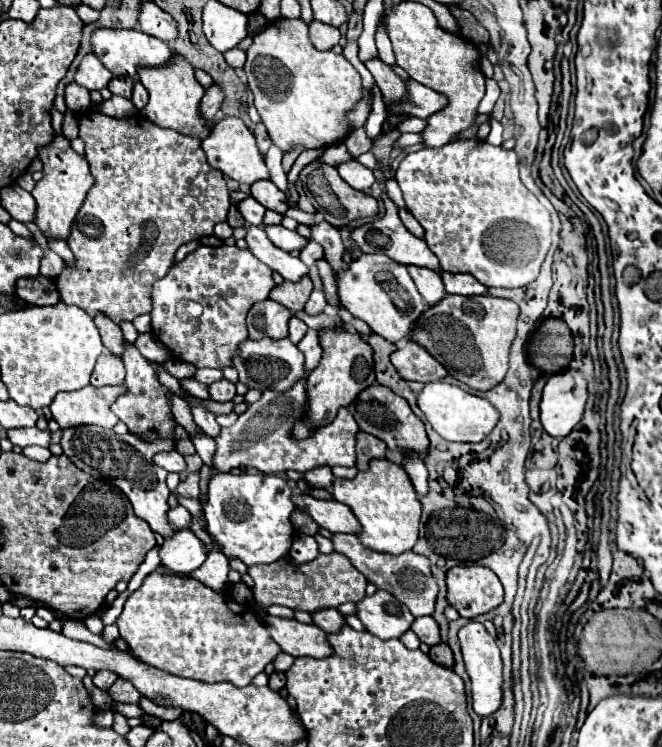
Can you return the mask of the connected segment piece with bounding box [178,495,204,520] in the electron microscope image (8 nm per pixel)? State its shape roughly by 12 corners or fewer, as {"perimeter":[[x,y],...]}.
{"perimeter":[[178,495],[178,502],[193,517],[204,520],[203,508],[198,499]]}

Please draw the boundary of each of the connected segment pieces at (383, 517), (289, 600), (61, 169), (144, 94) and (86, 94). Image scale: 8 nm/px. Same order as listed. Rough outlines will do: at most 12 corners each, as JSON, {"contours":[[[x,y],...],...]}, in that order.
{"contours":[[[376,459],[332,497],[352,509],[372,551],[418,541],[422,503],[406,471]],[[340,553],[248,567],[254,605],[316,611],[364,597]],[[64,135],[40,147],[34,223],[46,239],[70,237],[94,183]],[[138,81],[134,83],[132,103],[144,109],[148,91]],[[66,85],[64,101],[74,113],[90,109],[90,91]]]}

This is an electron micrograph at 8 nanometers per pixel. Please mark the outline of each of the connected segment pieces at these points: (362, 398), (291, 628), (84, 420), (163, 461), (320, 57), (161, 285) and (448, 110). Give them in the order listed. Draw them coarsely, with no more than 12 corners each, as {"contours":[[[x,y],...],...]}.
{"contours":[[[370,385],[348,405],[360,431],[392,453],[426,455],[406,399]],[[268,615],[266,627],[292,657],[332,653],[316,625]],[[126,385],[64,391],[50,403],[62,429],[114,429],[110,405]],[[178,451],[154,455],[154,463],[168,473],[186,471],[186,461]],[[276,19],[244,65],[286,153],[340,143],[360,73]],[[200,245],[154,283],[174,359],[232,365],[272,269]],[[400,1],[386,25],[396,63],[448,99],[424,147],[476,123],[480,49],[432,9]]]}

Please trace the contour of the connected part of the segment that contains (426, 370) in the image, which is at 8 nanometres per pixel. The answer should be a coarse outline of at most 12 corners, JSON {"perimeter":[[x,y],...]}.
{"perimeter":[[406,341],[390,361],[406,381],[430,383],[448,375],[420,345]]}

